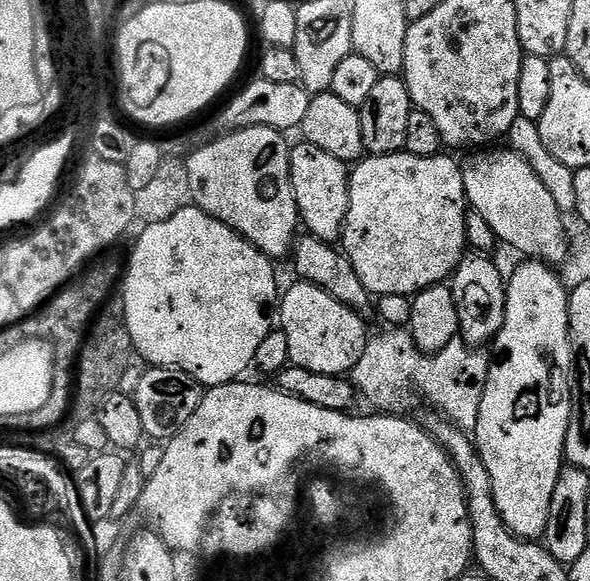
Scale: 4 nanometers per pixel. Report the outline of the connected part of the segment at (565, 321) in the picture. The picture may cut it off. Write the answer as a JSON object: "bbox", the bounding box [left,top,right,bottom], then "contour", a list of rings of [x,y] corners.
{"bbox":[473,259,573,542],"contour":[[[527,259],[515,269],[515,274],[506,278],[507,302],[505,303],[505,323],[499,334],[495,336],[493,348],[495,357],[490,358],[491,366],[485,383],[485,391],[481,395],[481,415],[477,415],[477,427],[473,434],[475,448],[479,450],[481,459],[485,463],[485,471],[489,471],[489,483],[493,483],[493,503],[497,503],[497,511],[501,519],[507,524],[508,529],[524,541],[534,542],[542,538],[543,532],[547,530],[549,523],[549,503],[553,499],[553,487],[557,487],[557,479],[565,468],[563,461],[563,448],[567,445],[567,432],[571,429],[571,349],[573,353],[573,342],[571,340],[571,320],[569,319],[568,286],[563,286],[561,278],[555,274],[556,270],[548,265],[546,261]]]}

